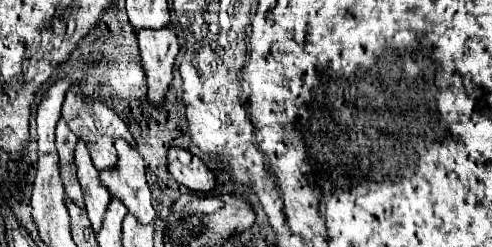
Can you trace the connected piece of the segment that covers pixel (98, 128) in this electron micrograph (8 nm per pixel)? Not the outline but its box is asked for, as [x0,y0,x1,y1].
[62,85,134,171]

